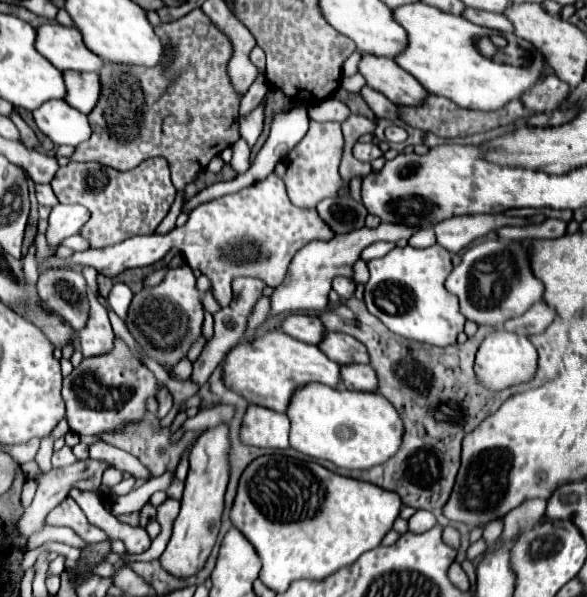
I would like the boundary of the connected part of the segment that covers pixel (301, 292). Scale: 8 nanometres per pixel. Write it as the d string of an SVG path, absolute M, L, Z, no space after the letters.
M379 224L375 230L363 228L363 230L353 230L351 234L343 234L343 238L331 238L327 242L311 242L303 246L295 258L289 264L285 280L273 290L271 294L271 310L267 318L275 316L287 316L299 310L305 312L323 312L327 308L327 296L331 290L331 280L335 276L349 276L353 274L353 264L359 260L359 254L363 248L367 248L373 242L397 242L397 240L409 240L413 230L407 230L407 226L387 226Z

